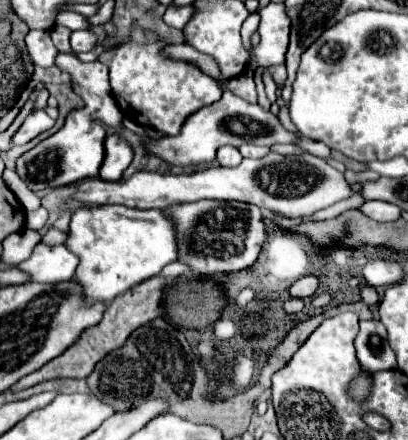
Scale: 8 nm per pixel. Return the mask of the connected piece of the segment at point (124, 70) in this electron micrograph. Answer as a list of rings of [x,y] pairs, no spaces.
[[[133,26],[129,40],[105,50],[99,56],[99,62],[109,68],[111,90],[127,118],[133,118],[141,126],[153,126],[169,136],[175,136],[193,112],[217,102],[223,90],[197,66],[165,58],[161,54],[163,48],[165,42],[157,34],[147,28]]]

